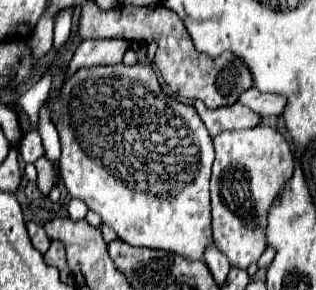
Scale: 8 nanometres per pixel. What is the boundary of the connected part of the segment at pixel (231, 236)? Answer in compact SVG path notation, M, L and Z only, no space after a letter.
M266 124L250 130L224 130L214 138L214 148L216 160L210 180L214 244L234 268L248 268L266 250L266 208L292 174L294 156L286 136Z

